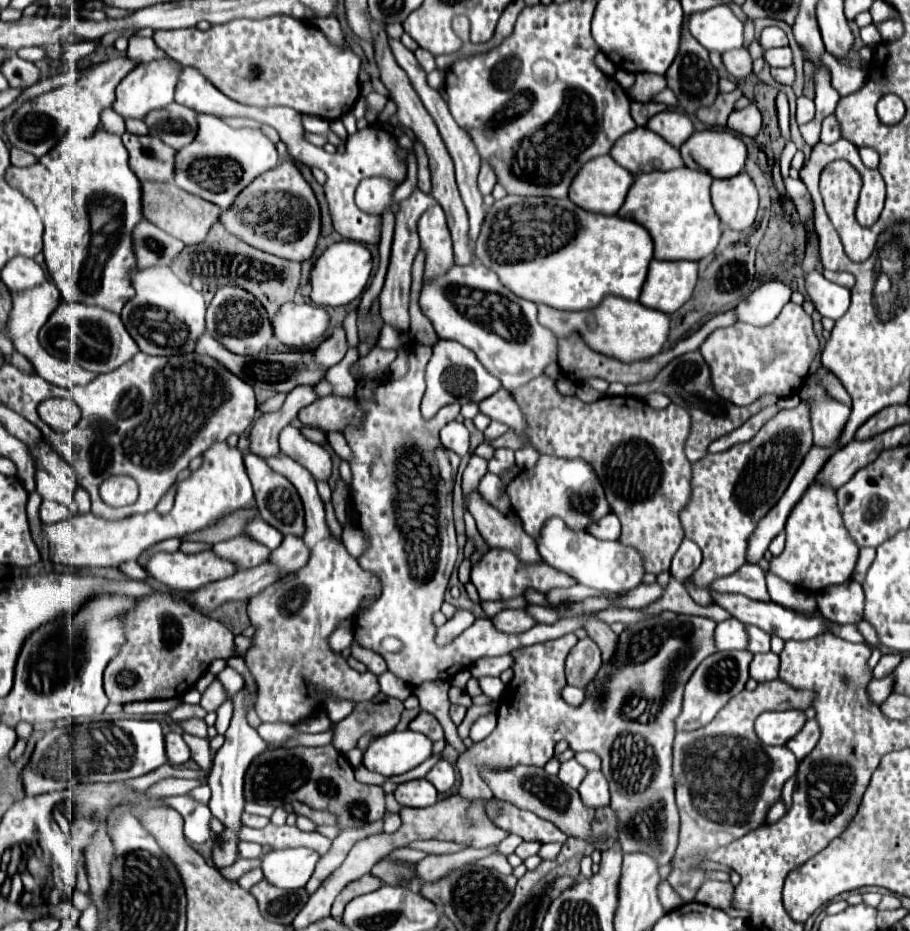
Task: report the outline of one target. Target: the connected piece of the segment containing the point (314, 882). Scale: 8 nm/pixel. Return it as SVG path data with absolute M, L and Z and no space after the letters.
M376 821L376 823L368 825L368 827L358 827L358 829L344 829L344 831L340 831L340 835L338 835L338 837L334 839L334 843L332 843L332 849L330 849L326 855L322 855L322 859L318 861L316 871L314 871L305 886L307 893L312 895L323 881L332 874L332 871L334 871L338 865L342 865L342 861L346 859L350 847L352 847L356 841L360 841L360 839L364 839L364 837L368 837L368 835L374 835L374 833L378 833L378 831L382 831L382 821Z

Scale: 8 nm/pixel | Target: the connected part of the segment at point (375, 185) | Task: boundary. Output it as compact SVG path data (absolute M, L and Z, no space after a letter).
M370 177L360 181L356 189L356 205L370 215L380 215L386 205L390 205L390 197L396 183L382 179L382 177Z

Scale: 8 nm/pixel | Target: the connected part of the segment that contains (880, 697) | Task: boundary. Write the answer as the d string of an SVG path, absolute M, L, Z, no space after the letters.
M892 675L886 677L886 679L882 679L882 681L872 679L872 681L868 683L868 697L870 697L872 701L876 701L876 703L882 703L882 701L892 693L892 683L894 683L894 677L892 677Z

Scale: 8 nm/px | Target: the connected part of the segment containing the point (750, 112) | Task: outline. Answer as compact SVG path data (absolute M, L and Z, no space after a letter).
M750 103L744 109L732 111L728 117L728 129L742 133L742 135L748 135L748 137L758 135L760 127L762 127L762 115L754 103Z

